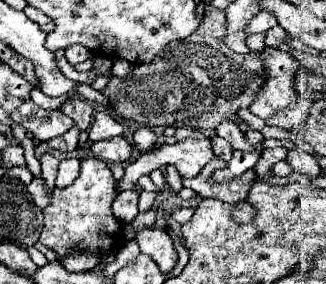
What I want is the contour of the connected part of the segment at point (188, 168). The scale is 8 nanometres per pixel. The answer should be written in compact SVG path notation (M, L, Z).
M187 137L173 145L155 147L153 151L139 155L135 161L129 161L125 165L125 175L119 181L119 187L121 191L133 189L141 175L149 175L161 165L175 165L183 177L195 177L213 159L215 155L211 151L209 139Z

